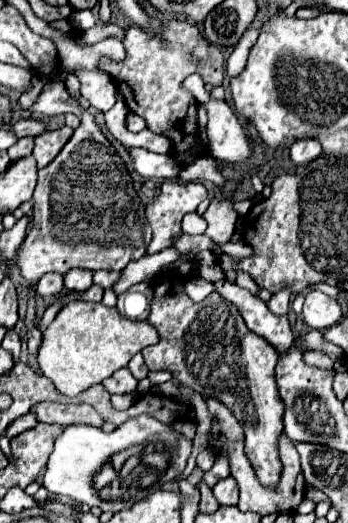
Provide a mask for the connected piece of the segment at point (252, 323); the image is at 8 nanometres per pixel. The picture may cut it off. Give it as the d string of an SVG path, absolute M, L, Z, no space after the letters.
M227 280L217 282L217 292L239 308L249 330L269 340L279 354L289 350L295 336L287 316L275 316L261 298L253 296L249 290L239 288L237 284L231 284Z

